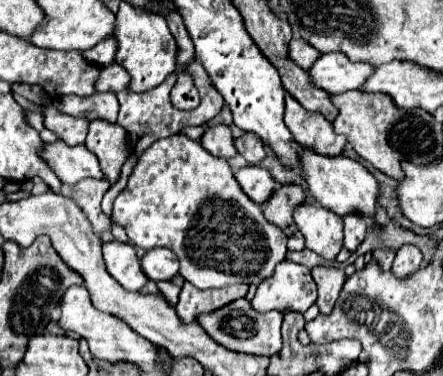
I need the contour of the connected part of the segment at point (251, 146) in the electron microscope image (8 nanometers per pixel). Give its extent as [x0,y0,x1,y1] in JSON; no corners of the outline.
[236,132,266,164]

